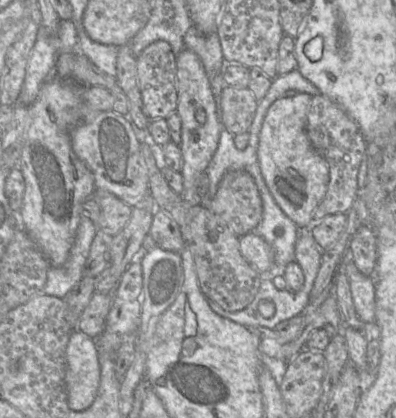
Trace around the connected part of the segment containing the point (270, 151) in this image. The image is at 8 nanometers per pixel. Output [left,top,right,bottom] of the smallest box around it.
[257,93,330,229]

